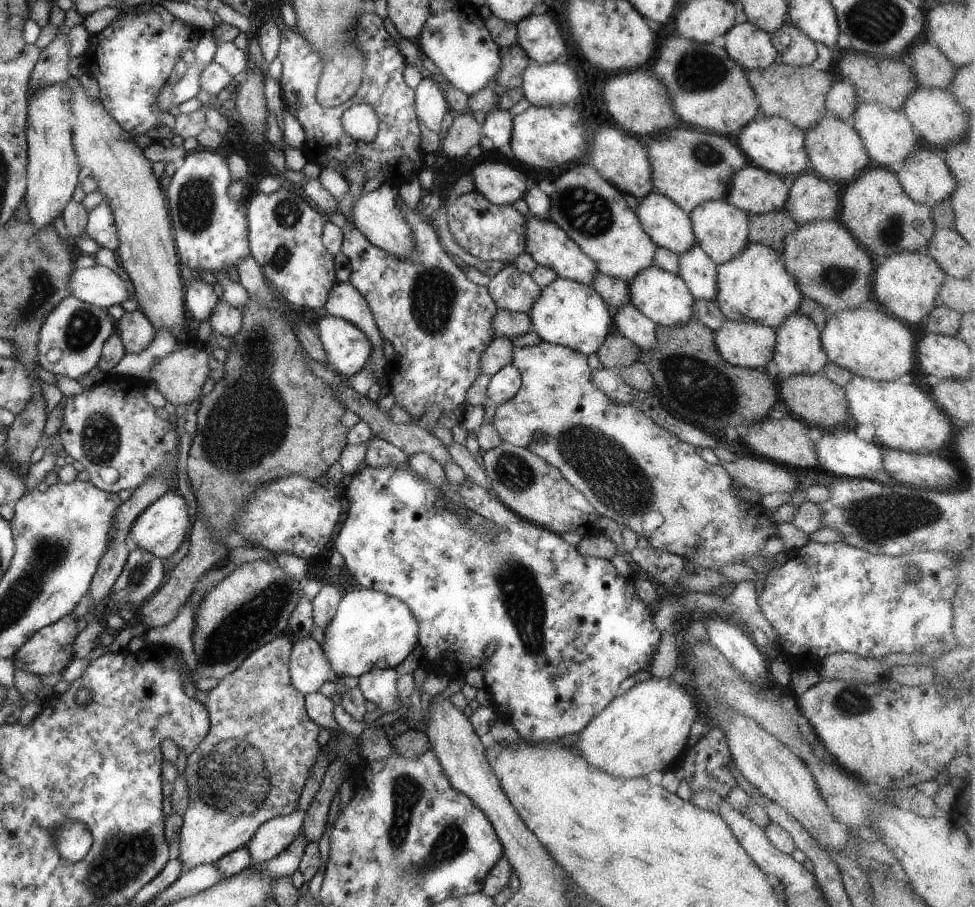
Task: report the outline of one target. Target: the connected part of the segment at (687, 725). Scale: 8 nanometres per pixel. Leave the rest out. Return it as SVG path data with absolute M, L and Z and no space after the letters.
M651 677L648 680L638 681L622 696L616 697L604 710L601 710L579 732L578 741L574 746L581 752L590 765L605 773L618 778L631 779L634 777L647 777L654 770L666 771L672 766L674 759L678 760L680 754L685 752L692 725L703 718L698 712L696 700L688 694L676 681Z

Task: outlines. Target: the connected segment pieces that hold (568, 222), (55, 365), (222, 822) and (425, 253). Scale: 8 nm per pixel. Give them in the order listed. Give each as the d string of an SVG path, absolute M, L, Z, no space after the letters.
M590 162L571 168L553 182L556 191L549 196L549 218L595 262L600 273L630 282L641 270L653 265L658 248L642 230L636 213L628 207L621 190L605 181Z
M68 296L48 314L39 332L38 364L56 374L77 380L99 364L106 340L116 332L116 320L103 309L76 297Z
M278 635L268 644L258 647L253 653L250 653L244 662L228 676L225 676L222 681L209 691L208 700L204 704L209 712L210 728L206 738L196 747L196 750L187 756L185 768L185 779L189 788L189 805L183 814L183 822L200 822L202 826L208 826L208 838L212 838L212 860L208 860L208 850L204 850L204 846L200 846L200 842L196 842L196 838L192 838L192 834L184 834L183 828L179 834L179 856L182 861L183 872L189 871L194 867L206 864L215 863L226 856L226 854L246 846L247 842L254 836L259 826L262 826L267 820L283 817L292 814L299 808L299 800L303 791L305 780L308 778L310 769L316 764L317 758L321 754L323 747L318 743L318 732L320 727L314 724L305 707L305 694L299 691L293 684L289 671L289 662L291 659L293 642L290 642L286 636Z
M405 202L402 203L402 208L399 209L408 219L414 242L417 244L417 254L410 259L398 258L374 246L357 228L348 225L340 210L332 213L328 220L343 230L341 253L349 258L352 269L348 282L367 302L383 340L390 340L393 345L394 357L384 368L390 393L394 394L396 402L413 416L410 423L420 425L432 433L435 426L451 429L463 421L467 390L481 372L481 354L496 339L492 321L498 306L487 287L470 282L452 256L442 249L431 220L424 218L419 212L420 208L415 212L408 212Z

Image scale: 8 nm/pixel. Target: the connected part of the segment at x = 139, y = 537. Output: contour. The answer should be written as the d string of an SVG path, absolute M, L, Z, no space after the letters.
M168 489L158 500L149 504L132 523L130 534L137 547L151 552L155 557L166 559L171 557L181 544L189 538L193 529L190 512L188 512L186 498L179 494L179 490Z

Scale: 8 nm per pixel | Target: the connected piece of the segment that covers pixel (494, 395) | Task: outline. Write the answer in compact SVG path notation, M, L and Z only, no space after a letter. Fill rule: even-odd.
M512 364L504 365L491 376L487 395L492 404L501 405L516 396L521 387L521 372Z

